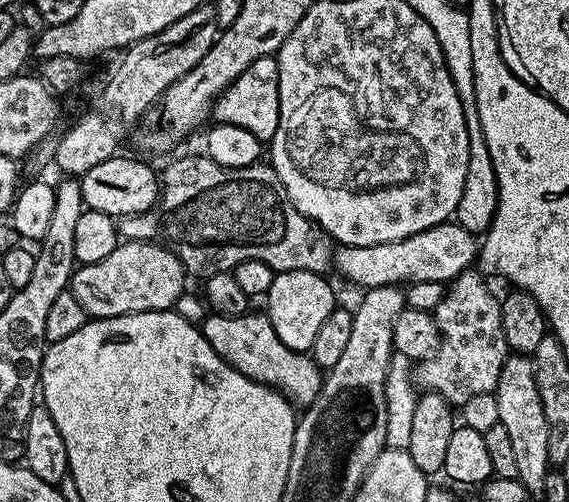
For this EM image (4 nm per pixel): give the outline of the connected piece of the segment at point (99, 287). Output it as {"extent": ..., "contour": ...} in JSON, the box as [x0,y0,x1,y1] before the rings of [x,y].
{"extent":[69,241,189,318],"contour":[[[120,241],[117,248],[113,248],[113,252],[109,252],[109,256],[105,256],[105,260],[97,260],[97,264],[82,264],[76,269],[71,276],[71,285],[69,287],[71,294],[77,296],[77,300],[81,300],[81,308],[85,308],[85,312],[91,318],[112,318],[113,316],[125,316],[126,314],[136,314],[137,312],[145,312],[146,310],[169,310],[174,307],[176,300],[183,295],[185,287],[183,286],[189,281],[189,275],[184,270],[181,260],[173,251],[167,250],[158,242],[129,242]]]}

